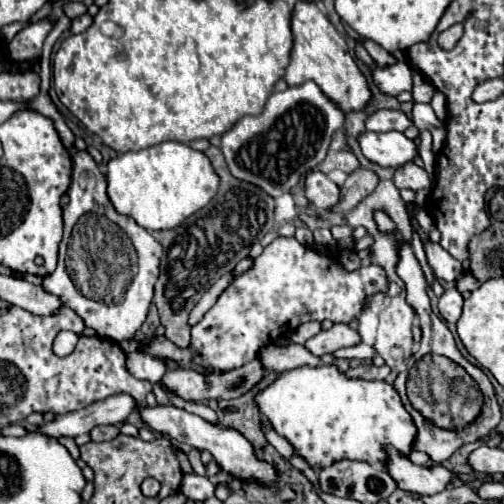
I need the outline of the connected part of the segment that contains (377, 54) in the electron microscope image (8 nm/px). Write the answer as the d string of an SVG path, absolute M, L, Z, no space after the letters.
M361 39L361 45L369 51L369 55L373 57L373 61L377 63L377 65L381 65L381 67L385 67L385 65L391 65L391 63L395 63L395 59L381 47L381 45L377 45L377 43L373 43L371 39Z

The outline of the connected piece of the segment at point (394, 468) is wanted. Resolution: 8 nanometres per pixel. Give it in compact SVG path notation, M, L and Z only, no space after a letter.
M391 451L389 455L387 473L397 481L399 489L417 495L441 493L451 483L451 471L443 465L417 467L409 457L401 457L397 451Z

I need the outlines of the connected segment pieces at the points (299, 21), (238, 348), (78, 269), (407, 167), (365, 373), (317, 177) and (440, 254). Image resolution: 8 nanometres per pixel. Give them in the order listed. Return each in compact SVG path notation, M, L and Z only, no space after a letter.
M313 1L295 3L295 9L291 13L291 31L293 31L291 61L289 61L289 65L285 69L285 77L283 77L287 81L287 85L295 87L295 85L301 85L311 79L345 113L361 111L371 97L371 93L367 89L367 81L365 81L363 73L359 71L359 67L355 65L345 39L331 25L331 21L327 21L327 17L317 9L317 5Z
M279 235L273 243L269 243L263 253L255 259L253 269L235 279L217 299L217 303L205 313L205 317L191 327L191 349L197 351L197 363L203 367L215 367L219 371L229 371L243 367L245 363L253 361L261 347L273 343L279 335L291 335L303 321L323 321L331 319L333 323L349 323L361 311L363 299L377 291L387 291L387 275L379 265L363 265L353 273L341 269L335 255L323 257L319 251L311 251L309 247L301 245L295 237Z
M69 147L69 155L73 161L73 175L67 191L69 205L63 209L65 235L59 247L57 269L43 279L43 289L57 295L85 321L87 327L95 329L99 337L107 337L111 341L127 341L141 329L147 317L153 299L153 285L159 277L159 259L163 255L163 247L145 227L137 225L131 217L119 215L115 211L113 203L107 197L107 177L101 173L99 165L87 151Z
M413 161L397 167L393 183L399 189L411 189L411 191L419 191L419 189L429 189L431 187L431 179L427 175L427 171L419 165L415 165Z
M359 365L355 369L345 371L347 377L359 377L359 379L385 379L391 373L389 365L375 367L375 365Z
M311 171L305 179L305 197L321 211L329 211L341 199L341 189L321 171Z
M427 243L425 253L435 277L443 279L447 285L455 285L455 281L465 273L461 261L453 259L439 243Z

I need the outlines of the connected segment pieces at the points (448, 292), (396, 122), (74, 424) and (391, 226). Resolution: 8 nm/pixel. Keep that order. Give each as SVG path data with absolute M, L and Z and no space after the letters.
M457 287L445 289L437 303L441 317L449 323L457 323L457 319L461 317L461 305L463 305L463 301L461 301L461 293L457 291Z
M379 109L371 113L365 119L365 127L375 133L385 133L385 131L405 131L411 125L405 113L401 111L391 111L391 109Z
M121 393L113 395L109 399L91 403L89 407L83 407L79 411L71 411L65 415L55 417L49 423L43 423L37 427L37 433L49 435L49 437L77 437L83 433L89 433L97 425L119 425L127 419L127 415L135 409L133 397Z
M375 211L373 215L375 215L375 223L377 223L377 227L379 227L379 231L381 231L383 235L393 235L393 233L397 233L397 225L393 223L393 219L391 219L385 211Z

